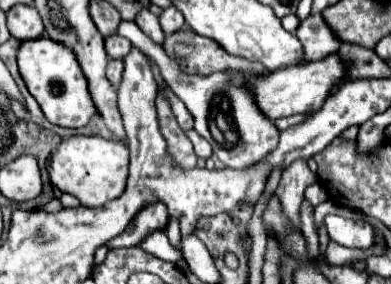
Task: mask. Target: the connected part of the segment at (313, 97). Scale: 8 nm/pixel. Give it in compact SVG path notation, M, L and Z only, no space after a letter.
M334 53L322 61L282 67L272 73L264 73L264 75L252 75L252 95L254 95L258 109L266 117L280 119L280 117L290 117L290 115L298 115L298 113L318 111L322 107L324 99L332 93L334 85L342 83L342 77L344 77L344 65L340 63L338 55Z

